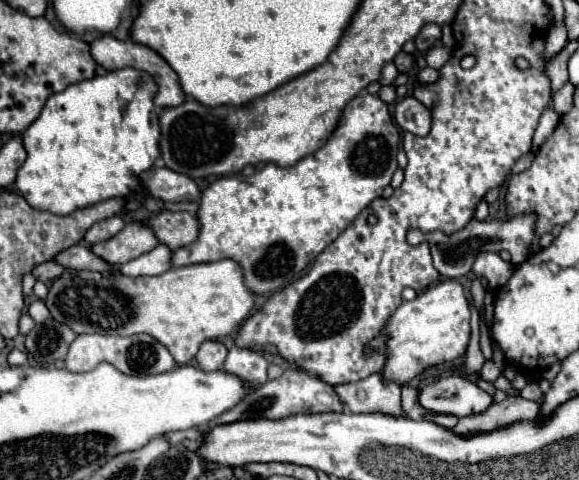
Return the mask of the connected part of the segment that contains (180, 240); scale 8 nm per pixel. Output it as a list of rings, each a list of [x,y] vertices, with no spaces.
[[[160,212],[142,222],[144,226],[152,228],[156,238],[166,244],[170,250],[186,246],[196,240],[198,236],[198,220],[188,212]]]

